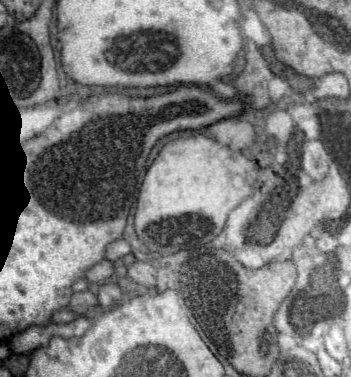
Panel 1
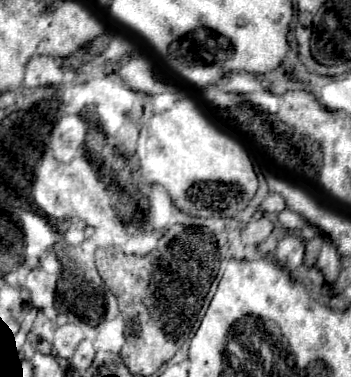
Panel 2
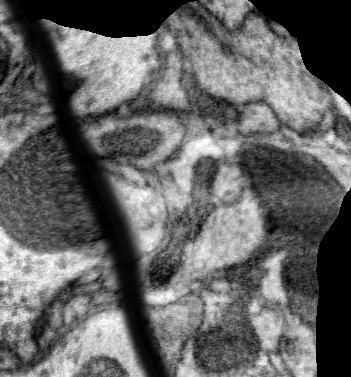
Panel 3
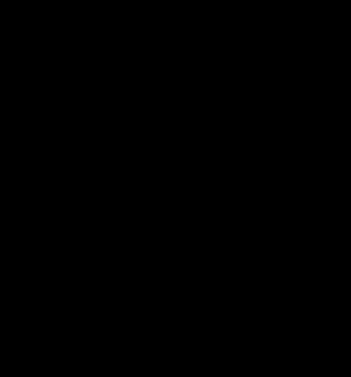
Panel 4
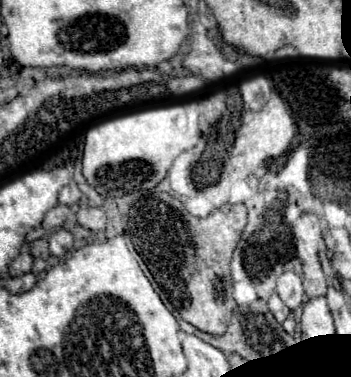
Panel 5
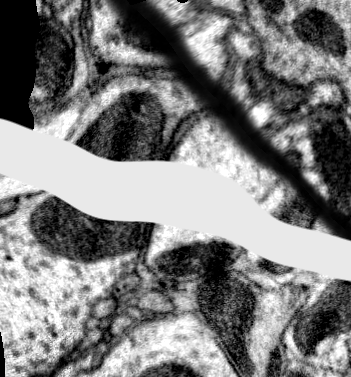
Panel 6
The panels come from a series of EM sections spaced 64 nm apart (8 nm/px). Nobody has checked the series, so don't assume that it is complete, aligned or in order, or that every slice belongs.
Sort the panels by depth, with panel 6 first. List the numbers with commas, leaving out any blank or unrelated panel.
6, 1, 5, 2, 3

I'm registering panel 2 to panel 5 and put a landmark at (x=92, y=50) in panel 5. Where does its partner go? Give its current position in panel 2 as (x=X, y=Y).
(x=201, y=64)

